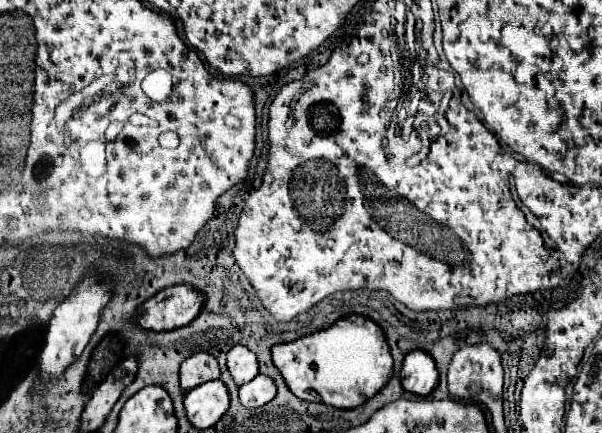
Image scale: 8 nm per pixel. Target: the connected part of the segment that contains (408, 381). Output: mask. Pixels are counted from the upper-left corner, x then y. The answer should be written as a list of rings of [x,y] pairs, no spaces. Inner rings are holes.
[[[415,350],[405,356],[399,376],[401,386],[417,396],[429,396],[439,382],[439,372],[435,368],[433,358],[421,350]]]

